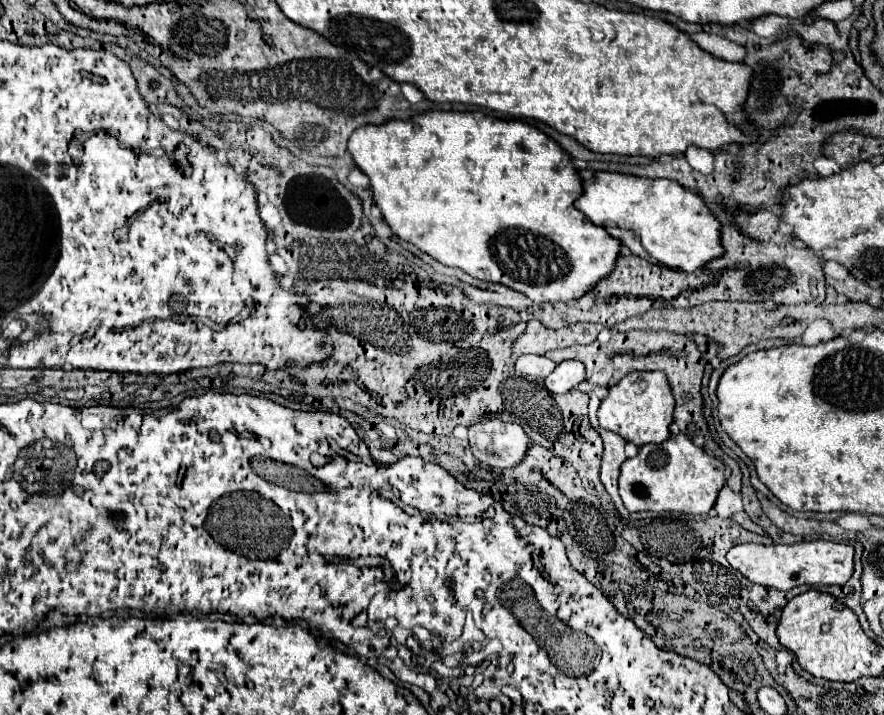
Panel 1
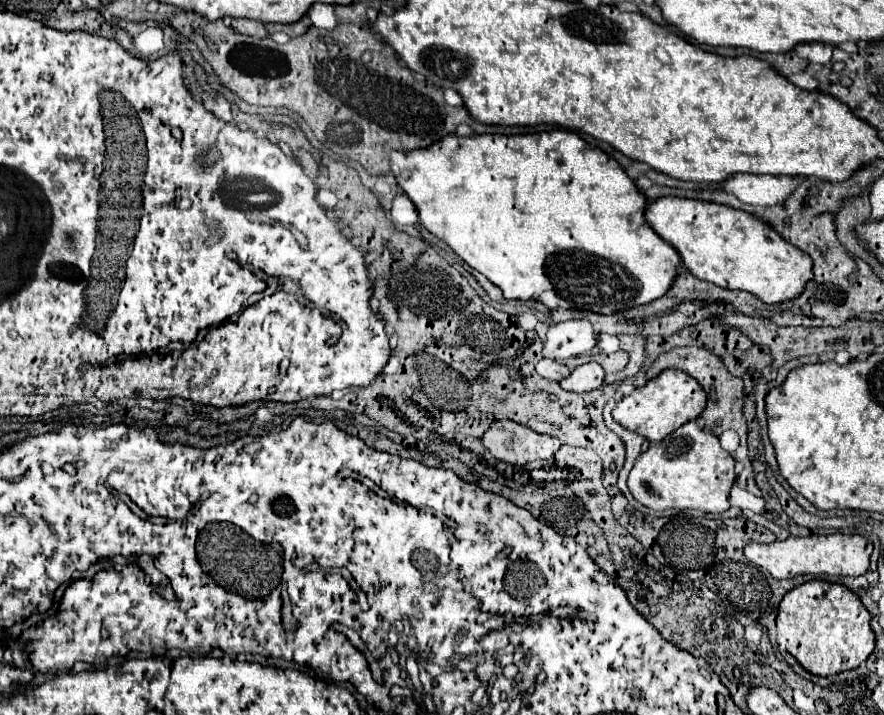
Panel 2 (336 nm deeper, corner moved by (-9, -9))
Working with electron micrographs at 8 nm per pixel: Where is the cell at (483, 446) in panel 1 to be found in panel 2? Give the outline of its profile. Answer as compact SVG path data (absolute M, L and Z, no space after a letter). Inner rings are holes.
M494 421L490 429L482 435L482 445L492 453L494 459L526 465L538 459L550 459L558 449L560 441L532 431L516 421Z

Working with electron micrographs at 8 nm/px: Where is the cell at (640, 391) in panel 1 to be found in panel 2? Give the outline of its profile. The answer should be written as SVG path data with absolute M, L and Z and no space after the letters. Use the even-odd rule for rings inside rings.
M666 369L658 377L650 379L644 387L622 397L612 411L612 417L622 427L640 433L650 443L658 443L686 421L696 419L704 411L704 407L706 407L706 393L702 391L702 387L690 375L678 369Z

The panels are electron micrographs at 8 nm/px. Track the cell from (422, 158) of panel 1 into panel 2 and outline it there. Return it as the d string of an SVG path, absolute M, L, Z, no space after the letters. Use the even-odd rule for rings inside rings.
M554 129L544 133L532 133L532 135L470 135L470 137L458 137L458 135L446 135L440 141L432 143L426 149L414 149L414 151L392 151L390 153L390 169L396 177L396 183L400 189L408 195L408 199L416 205L420 225L428 229L434 237L446 241L450 249L462 257L472 269L480 271L484 277L488 277L496 287L502 289L506 299L522 299L522 301L540 301L548 309L582 309L582 311L594 311L594 313L618 313L622 309L646 305L654 299L658 299L666 289L670 287L670 281L676 277L676 265L680 265L678 253L666 245L644 221L644 209L646 199L640 195L634 181L624 173L624 169L608 157L598 147L592 147L586 143L580 135Z

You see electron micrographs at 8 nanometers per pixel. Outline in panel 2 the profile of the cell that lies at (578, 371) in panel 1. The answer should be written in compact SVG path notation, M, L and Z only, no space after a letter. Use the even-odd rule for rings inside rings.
M586 363L570 373L570 377L560 381L560 387L574 393L588 393L602 385L604 369L598 363Z

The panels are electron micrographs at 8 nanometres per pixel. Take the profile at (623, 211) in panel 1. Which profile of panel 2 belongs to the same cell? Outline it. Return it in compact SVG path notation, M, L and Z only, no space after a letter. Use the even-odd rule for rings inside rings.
M660 197L646 207L646 223L666 241L670 243L684 267L698 279L714 283L724 289L742 289L760 297L764 303L782 303L798 297L804 289L804 283L812 277L812 261L808 261L806 253L794 249L794 245L778 239L778 233L770 229L766 223L758 221L746 211L732 209L718 203L706 203L698 199L680 199L680 197Z

